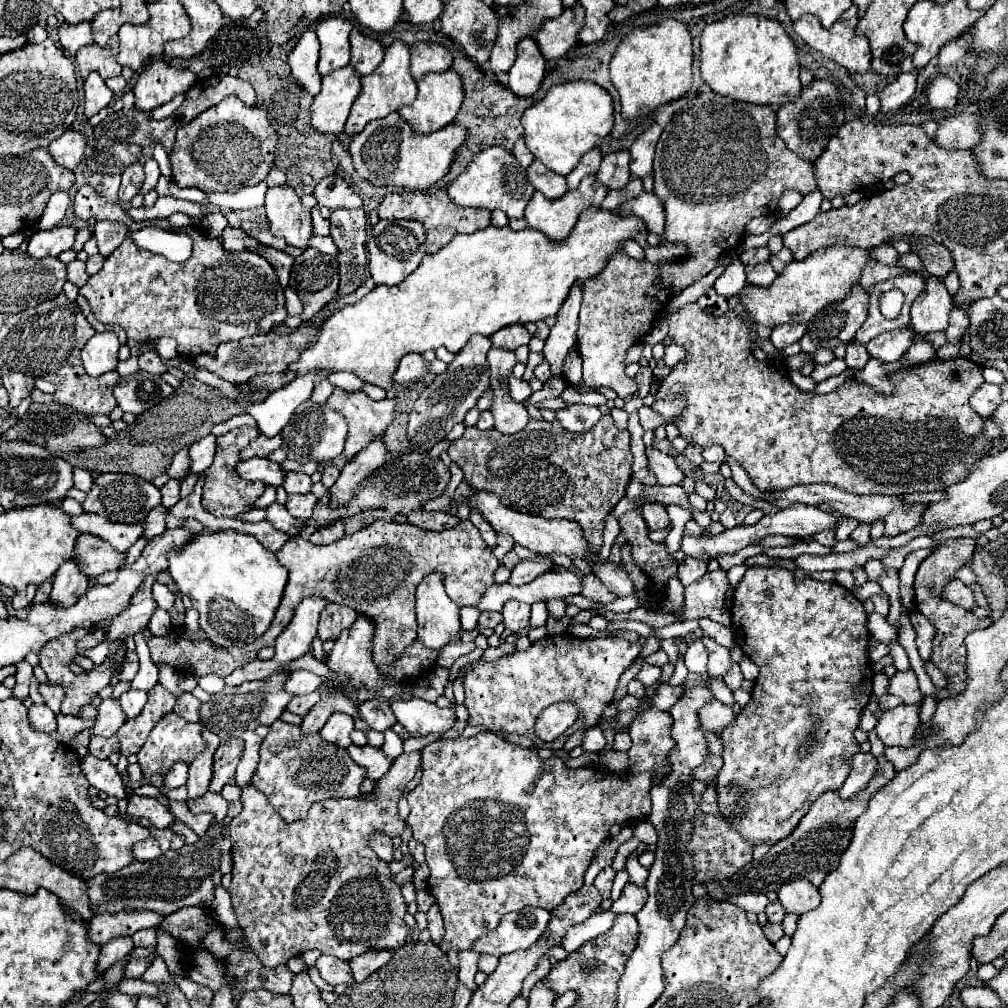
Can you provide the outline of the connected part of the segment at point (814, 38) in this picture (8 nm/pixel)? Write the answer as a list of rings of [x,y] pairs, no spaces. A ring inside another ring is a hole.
[[[851,6],[829,30],[823,30],[821,22],[815,16],[803,16],[797,22],[793,22],[795,32],[803,38],[803,42],[815,50],[819,50],[823,56],[831,58],[833,62],[837,62],[839,66],[847,68],[849,74],[865,74],[869,70],[869,62],[871,62],[871,52],[869,52],[869,44],[867,38],[855,34],[855,26],[857,26],[857,6]]]

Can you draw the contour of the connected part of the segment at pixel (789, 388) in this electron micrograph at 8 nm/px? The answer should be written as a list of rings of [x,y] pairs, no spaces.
[[[687,304],[681,310],[667,314],[665,310],[661,312],[661,316],[667,318],[669,322],[669,338],[683,346],[683,350],[687,352],[685,360],[681,360],[679,364],[673,366],[673,370],[669,372],[669,376],[665,376],[661,380],[659,390],[655,392],[655,398],[667,398],[667,396],[683,396],[685,398],[685,408],[683,412],[675,418],[675,426],[679,430],[679,436],[685,438],[689,444],[701,446],[703,450],[709,446],[723,446],[725,454],[733,460],[737,460],[743,470],[749,474],[751,482],[759,488],[759,490],[787,490],[787,486],[799,486],[799,484],[833,484],[839,486],[845,492],[853,492],[853,494],[885,494],[885,496],[901,496],[901,494],[921,494],[921,492],[937,492],[937,490],[947,490],[947,486],[951,486],[951,482],[961,482],[961,478],[967,478],[967,470],[971,470],[971,466],[977,462],[977,458],[983,458],[983,454],[991,454],[991,440],[983,434],[983,424],[985,420],[975,414],[975,410],[971,410],[969,406],[969,398],[971,394],[979,388],[979,384],[983,384],[983,376],[981,376],[981,366],[971,362],[969,358],[953,358],[953,360],[929,360],[925,364],[907,368],[907,370],[897,370],[895,374],[891,374],[891,382],[895,384],[895,394],[893,396],[883,396],[877,394],[875,390],[871,390],[865,384],[859,384],[855,380],[845,380],[835,392],[819,396],[819,394],[807,394],[803,390],[799,390],[785,374],[785,368],[777,368],[777,366],[767,366],[763,362],[759,362],[753,352],[751,352],[751,336],[749,336],[749,326],[743,322],[743,318],[739,318],[735,312],[727,312],[723,316],[707,316],[705,312],[701,312],[701,308],[697,304]]]

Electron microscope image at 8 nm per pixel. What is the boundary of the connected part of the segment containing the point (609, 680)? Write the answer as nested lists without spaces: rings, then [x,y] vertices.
[[[571,634],[545,636],[533,642],[527,650],[511,652],[495,662],[473,660],[463,666],[465,706],[469,710],[469,726],[485,726],[489,732],[519,734],[529,738],[539,748],[561,750],[567,734],[559,736],[553,744],[541,742],[535,736],[535,720],[543,708],[555,702],[573,702],[579,710],[571,734],[581,728],[591,728],[599,722],[603,710],[613,702],[615,686],[625,668],[641,652],[639,642],[621,638],[593,638],[583,640]]]

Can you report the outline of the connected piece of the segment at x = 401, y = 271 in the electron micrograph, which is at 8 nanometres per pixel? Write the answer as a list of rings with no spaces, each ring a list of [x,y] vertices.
[[[379,220],[371,230],[367,252],[369,252],[369,270],[375,284],[395,286],[407,274],[411,274],[425,256],[423,224],[419,224],[419,220]]]

